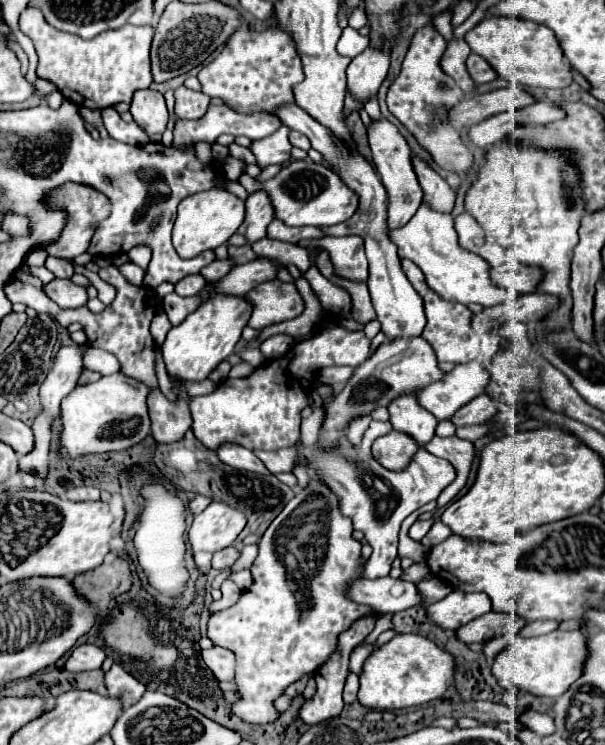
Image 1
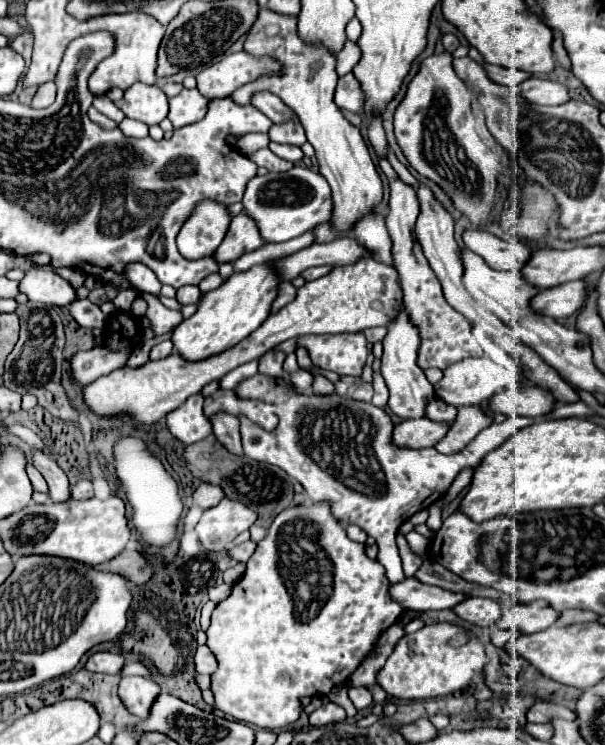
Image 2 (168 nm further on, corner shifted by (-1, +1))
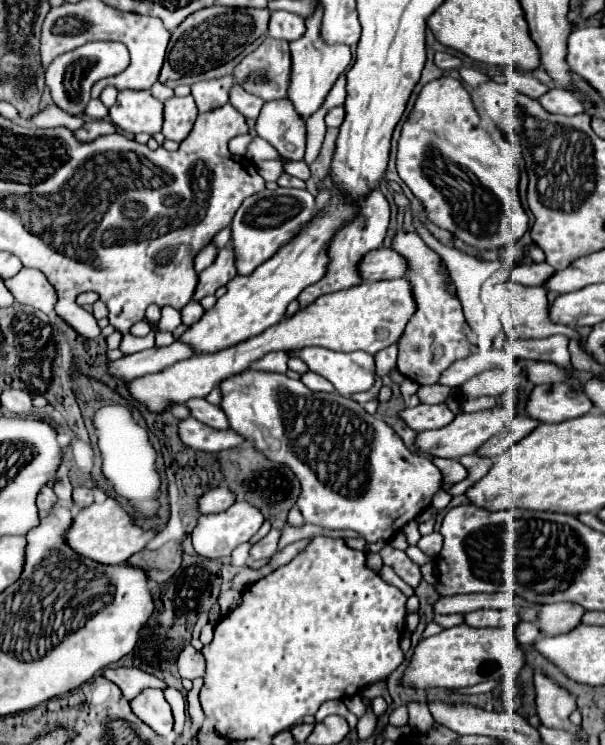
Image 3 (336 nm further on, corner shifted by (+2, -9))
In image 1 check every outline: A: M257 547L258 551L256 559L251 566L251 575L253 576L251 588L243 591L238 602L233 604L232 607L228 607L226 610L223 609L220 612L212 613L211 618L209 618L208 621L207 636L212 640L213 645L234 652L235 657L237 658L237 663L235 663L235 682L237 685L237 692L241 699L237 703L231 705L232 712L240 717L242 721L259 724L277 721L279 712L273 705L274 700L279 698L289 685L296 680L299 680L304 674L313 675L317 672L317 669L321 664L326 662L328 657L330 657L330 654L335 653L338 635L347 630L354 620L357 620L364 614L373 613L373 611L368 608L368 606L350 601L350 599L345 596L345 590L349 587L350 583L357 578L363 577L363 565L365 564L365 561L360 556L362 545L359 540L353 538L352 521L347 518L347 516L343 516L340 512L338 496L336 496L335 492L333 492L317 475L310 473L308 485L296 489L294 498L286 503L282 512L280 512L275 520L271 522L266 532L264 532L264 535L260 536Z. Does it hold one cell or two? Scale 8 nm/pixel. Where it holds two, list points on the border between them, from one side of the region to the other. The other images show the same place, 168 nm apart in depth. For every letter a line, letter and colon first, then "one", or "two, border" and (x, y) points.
A: one

